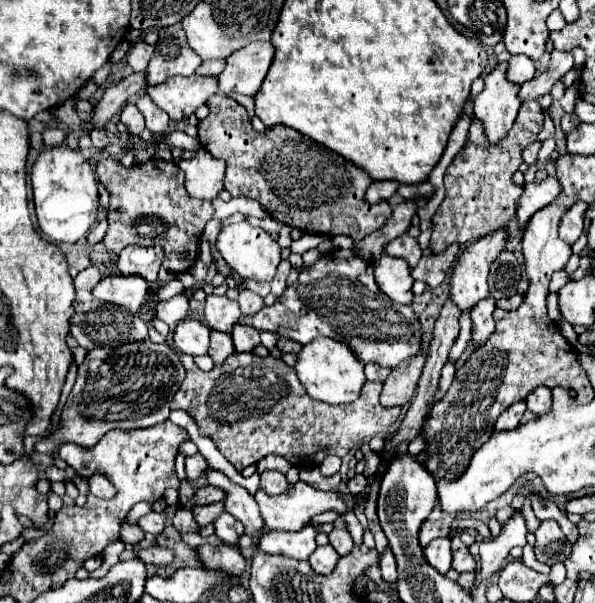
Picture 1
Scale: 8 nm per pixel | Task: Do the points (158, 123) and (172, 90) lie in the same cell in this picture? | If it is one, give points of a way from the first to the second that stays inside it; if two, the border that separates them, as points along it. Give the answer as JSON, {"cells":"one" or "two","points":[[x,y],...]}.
{"cells":"two","points":[[145,92],[148,93],[148,96],[156,103],[158,108],[161,108],[168,114],[171,121]]}

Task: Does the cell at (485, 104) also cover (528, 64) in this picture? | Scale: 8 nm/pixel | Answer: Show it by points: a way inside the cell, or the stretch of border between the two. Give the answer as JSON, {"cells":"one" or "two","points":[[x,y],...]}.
{"cells":"two","points":[[508,62],[508,80],[510,82],[513,82],[514,84],[520,85]]}

